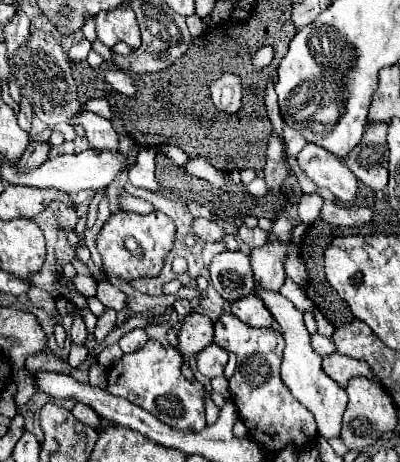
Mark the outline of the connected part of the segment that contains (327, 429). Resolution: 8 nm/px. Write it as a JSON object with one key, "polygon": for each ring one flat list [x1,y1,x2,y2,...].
{"polygon":[[258,290,256,294,266,304,270,314,274,316,274,320,278,322,280,332,286,340,284,360,282,360,282,380,284,380,284,384,290,388,290,392,294,392,294,398,300,400,312,412,322,438,330,440,330,438,340,436,340,422,342,422,344,408,348,404,348,396,346,396,344,388,340,388,332,378,328,378,324,374,322,356,318,356,314,352,312,344,310,344,310,334,308,334,308,330,302,322,302,312,282,294,266,292,266,290]]}

